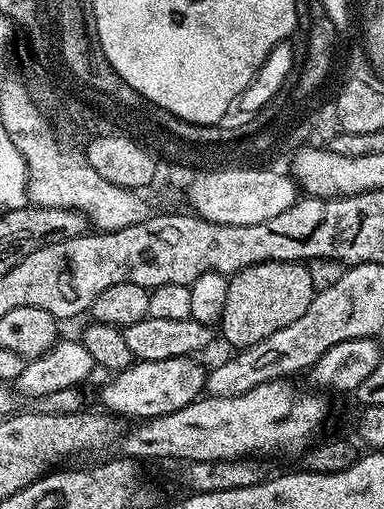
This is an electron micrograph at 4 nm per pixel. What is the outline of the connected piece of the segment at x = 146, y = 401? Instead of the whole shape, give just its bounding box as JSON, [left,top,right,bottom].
[101,357,207,419]

